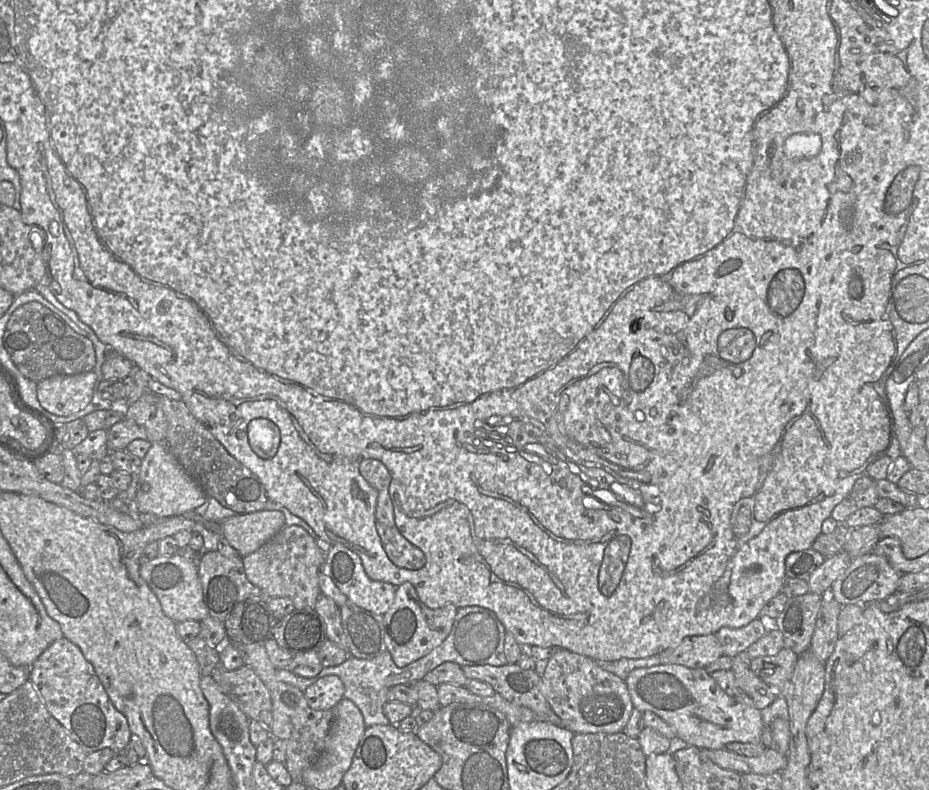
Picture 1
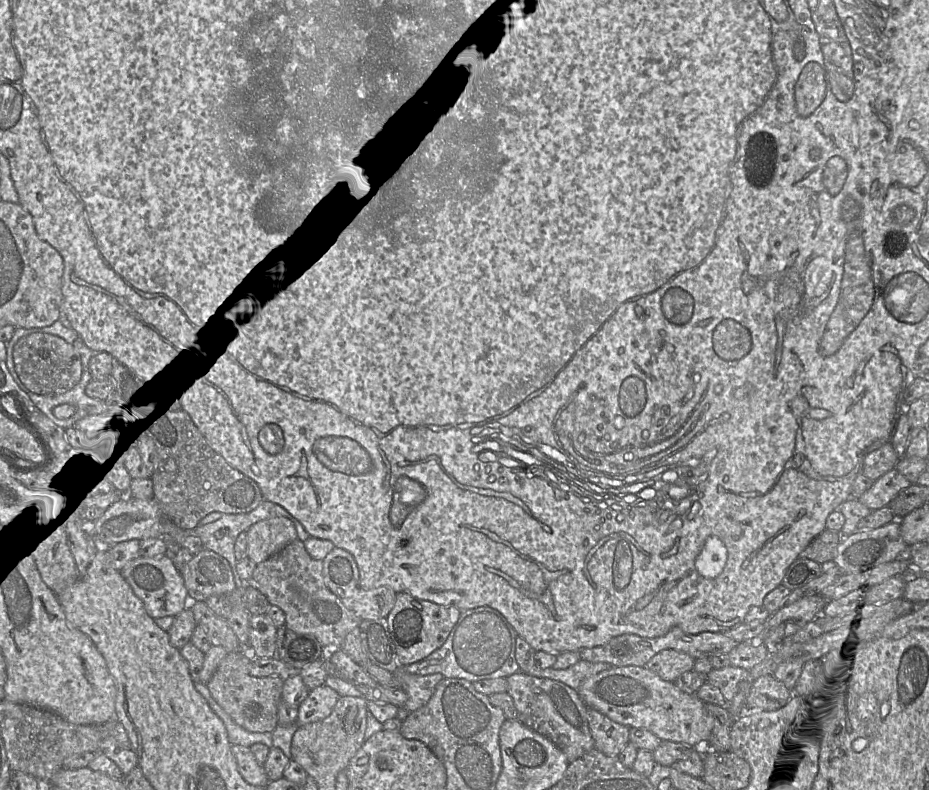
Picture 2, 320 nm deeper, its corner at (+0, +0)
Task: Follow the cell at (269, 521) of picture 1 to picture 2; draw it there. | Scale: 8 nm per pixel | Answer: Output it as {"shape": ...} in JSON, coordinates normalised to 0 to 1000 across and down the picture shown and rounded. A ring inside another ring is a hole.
{"shape":[[[304,653],[274,662],[269,666],[265,676],[266,706],[276,714],[301,699],[321,681],[314,659]]]}

